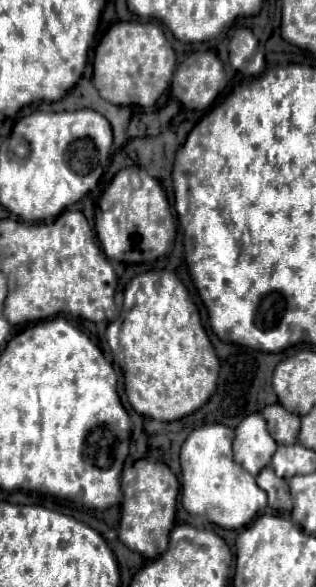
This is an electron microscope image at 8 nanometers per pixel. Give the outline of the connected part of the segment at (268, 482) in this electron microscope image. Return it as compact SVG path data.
M269 466L259 472L257 486L267 492L269 506L273 510L279 510L279 512L289 512L291 510L293 504L291 504L291 496L289 496L289 486L283 478L277 478Z

